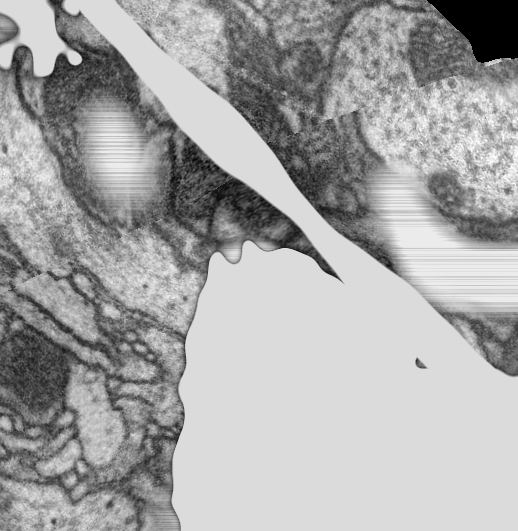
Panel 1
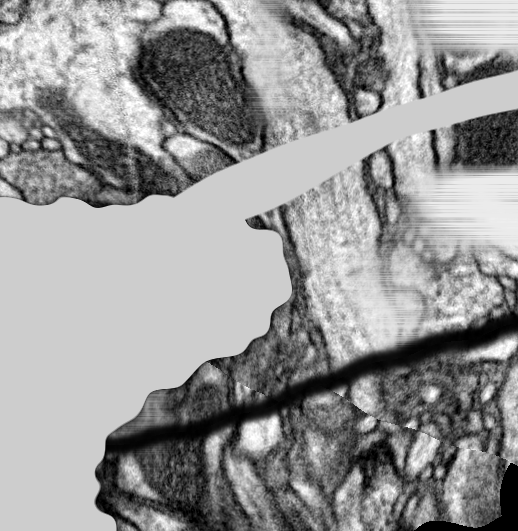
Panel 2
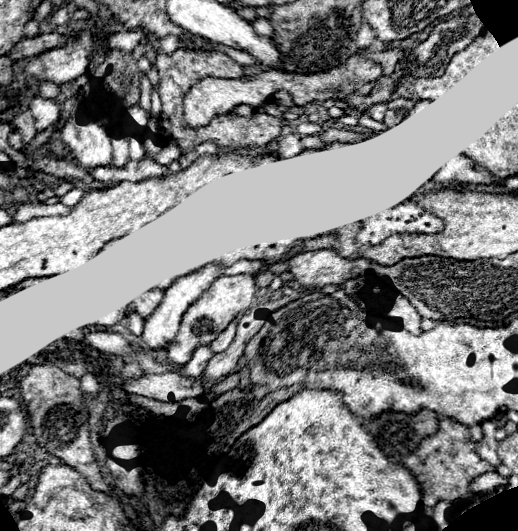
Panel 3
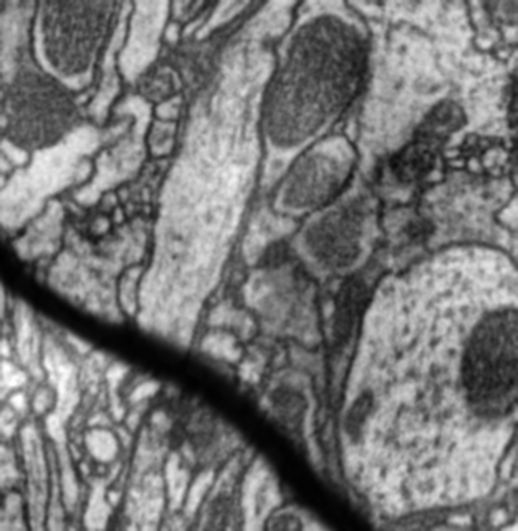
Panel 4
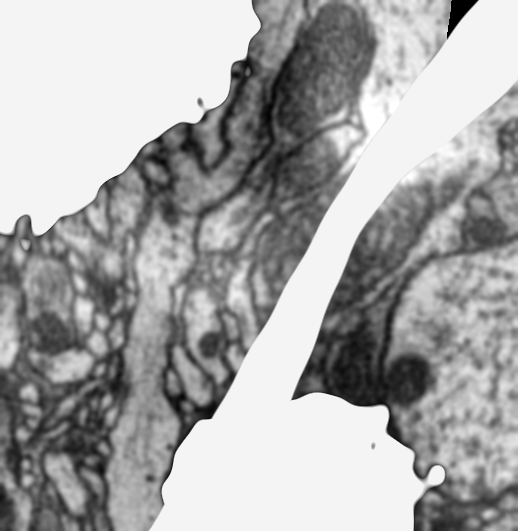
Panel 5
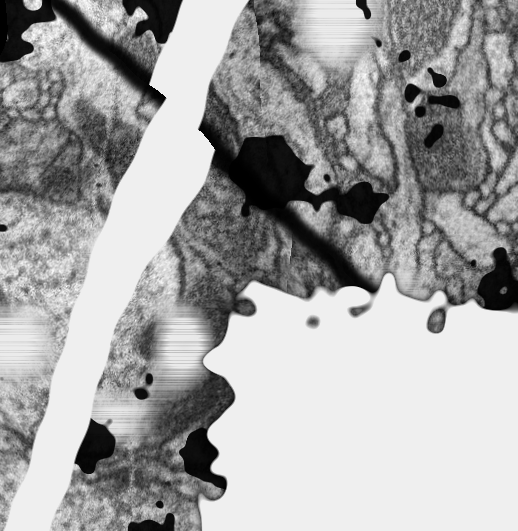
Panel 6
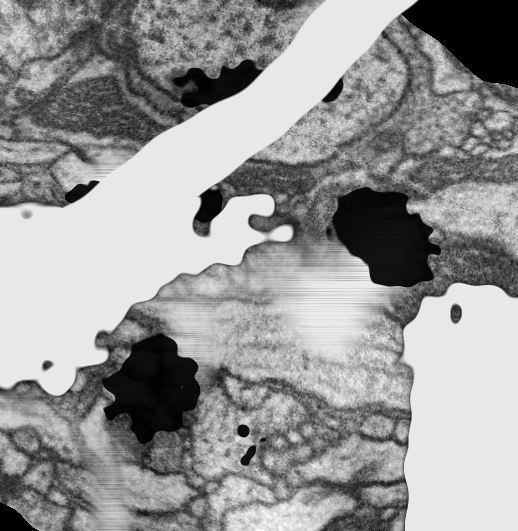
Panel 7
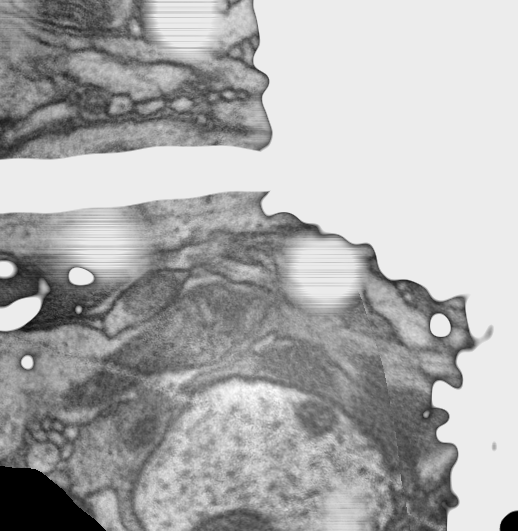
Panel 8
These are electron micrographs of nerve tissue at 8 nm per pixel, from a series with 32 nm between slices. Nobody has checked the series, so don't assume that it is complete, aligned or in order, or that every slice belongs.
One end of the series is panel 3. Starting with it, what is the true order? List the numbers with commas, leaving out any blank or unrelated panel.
3, 5, 6, 8, 1, 2, 7, 4

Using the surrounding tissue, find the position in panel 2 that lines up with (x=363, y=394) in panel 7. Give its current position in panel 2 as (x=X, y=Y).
(x=358, y=202)

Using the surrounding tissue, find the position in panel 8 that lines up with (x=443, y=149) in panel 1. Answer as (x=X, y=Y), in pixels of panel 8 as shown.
(x=291, y=444)

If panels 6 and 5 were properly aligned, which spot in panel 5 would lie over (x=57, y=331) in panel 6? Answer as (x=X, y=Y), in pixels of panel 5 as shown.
(x=473, y=367)

